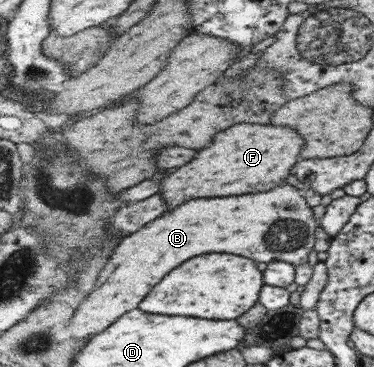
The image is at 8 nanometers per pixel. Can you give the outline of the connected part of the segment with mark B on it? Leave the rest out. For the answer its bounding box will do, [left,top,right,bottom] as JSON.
[54,182,318,342]

